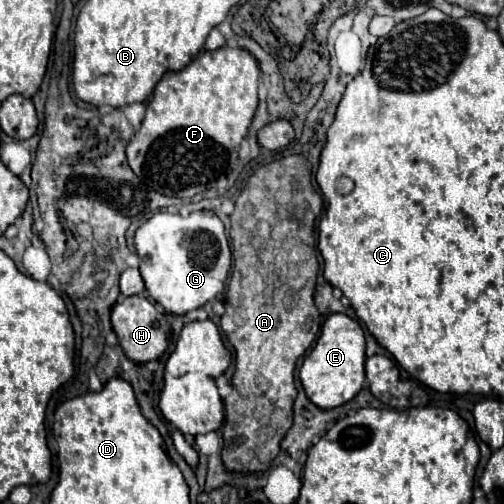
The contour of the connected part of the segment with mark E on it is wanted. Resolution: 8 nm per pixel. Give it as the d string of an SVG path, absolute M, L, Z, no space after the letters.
M344 313L330 315L320 331L320 337L300 367L300 381L312 403L320 409L332 409L348 403L364 385L364 331L358 321Z

